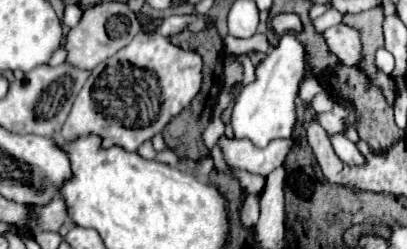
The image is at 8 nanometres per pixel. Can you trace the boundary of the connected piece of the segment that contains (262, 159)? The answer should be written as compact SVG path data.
M220 139L220 147L228 165L262 177L268 177L280 165L280 161L284 161L292 145L294 143L290 139L276 139L268 147L260 149L246 139Z

